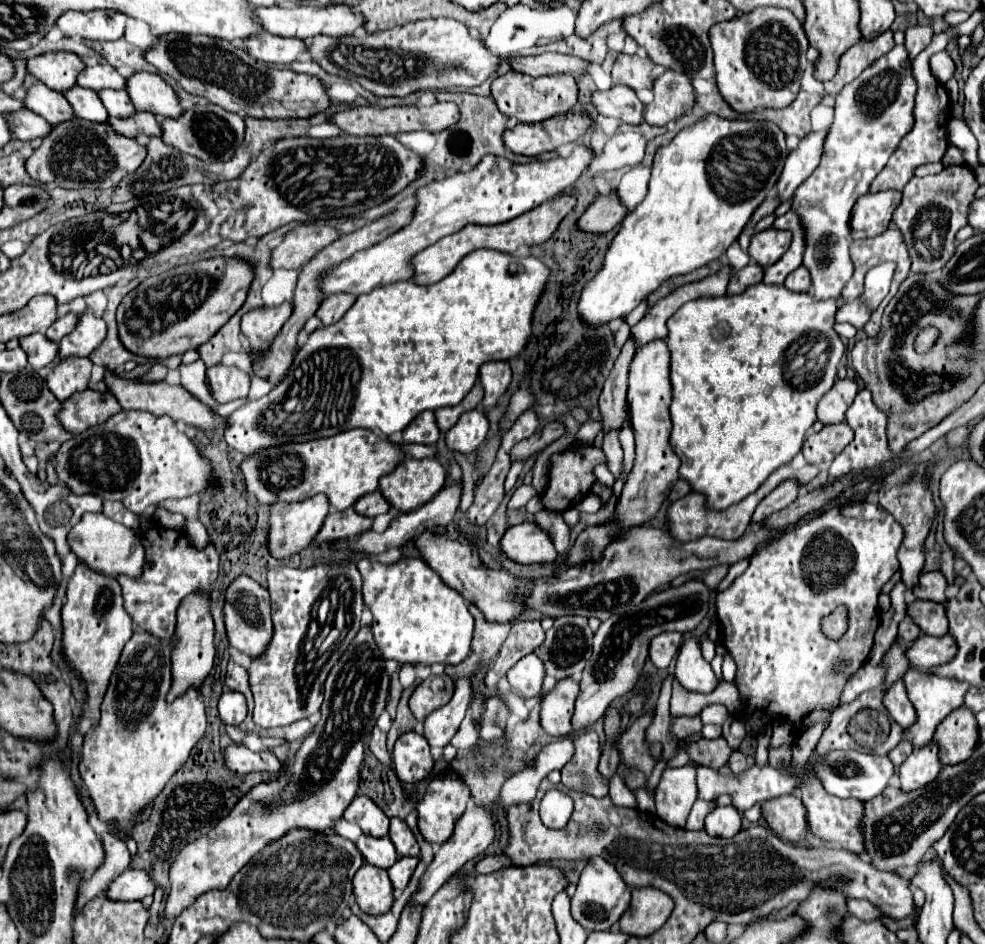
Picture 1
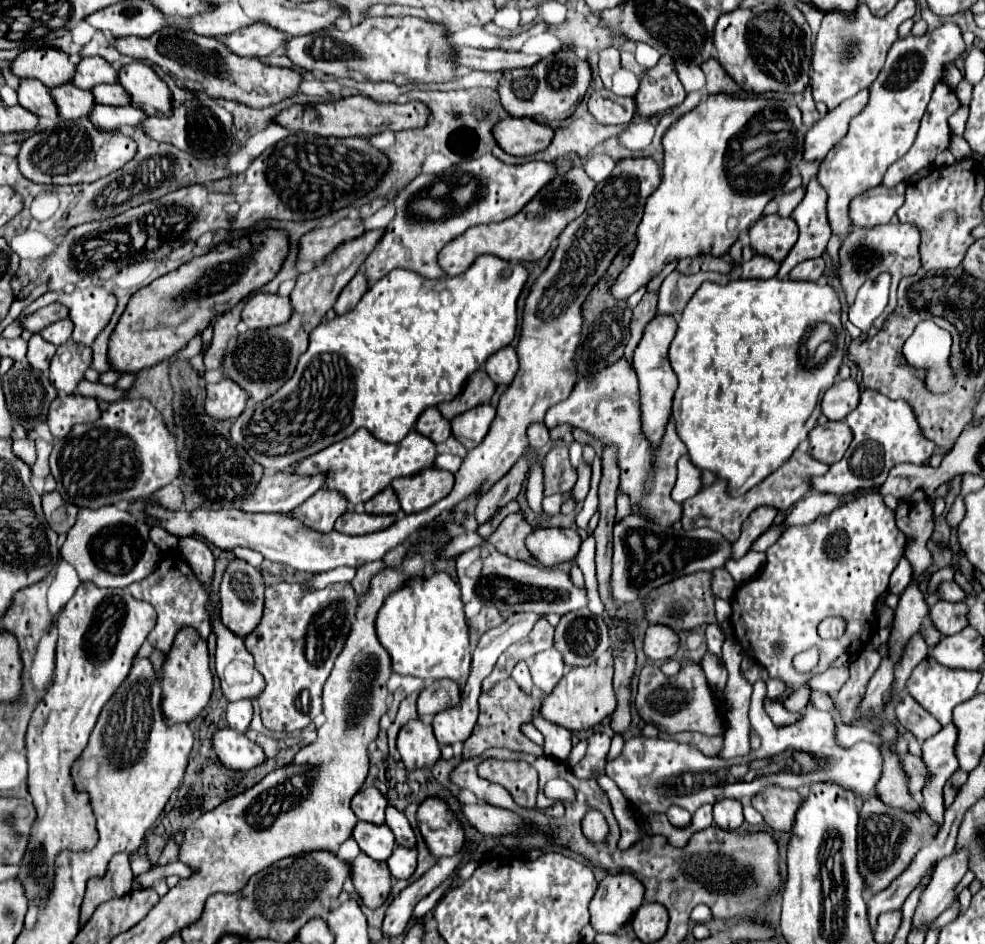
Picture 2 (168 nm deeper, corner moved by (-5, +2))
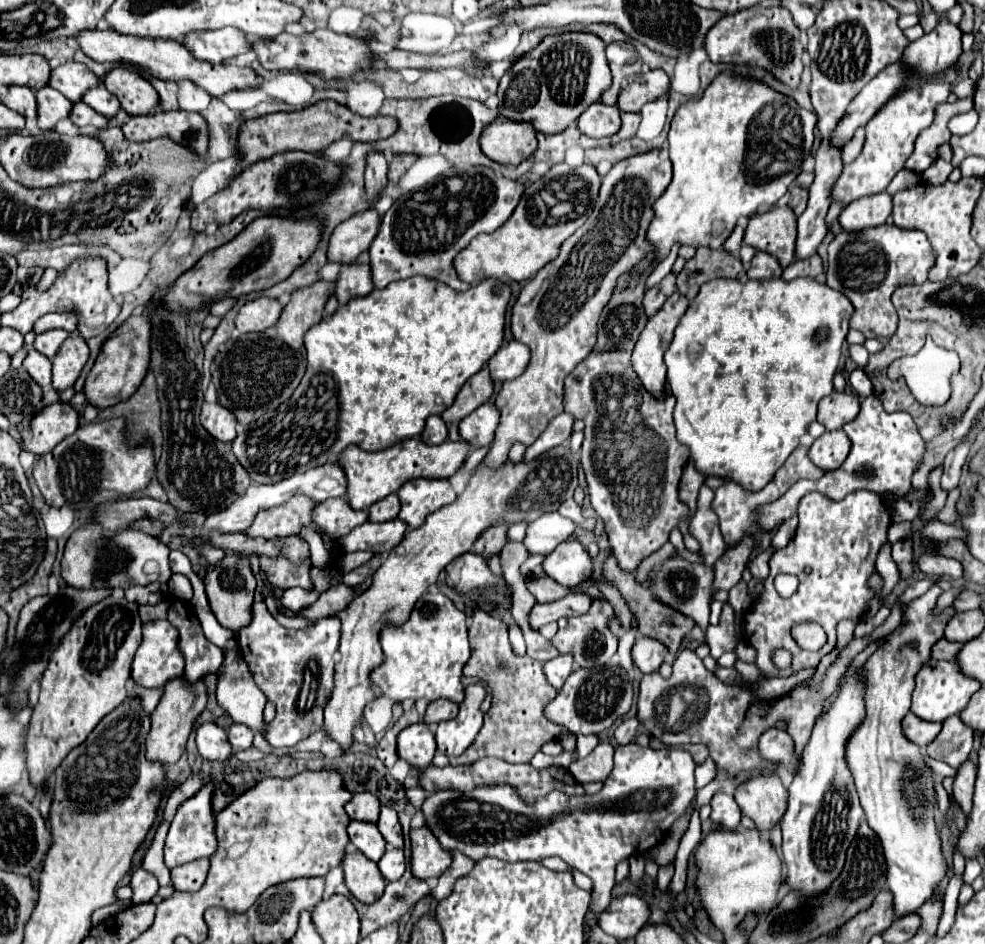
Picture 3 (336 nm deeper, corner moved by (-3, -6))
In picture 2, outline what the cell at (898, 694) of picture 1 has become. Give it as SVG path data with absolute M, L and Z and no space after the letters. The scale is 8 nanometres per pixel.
M904 694L902 700L896 704L896 716L898 716L898 722L916 736L918 742L928 740L942 728L940 722L932 718L924 708L920 708L920 704L908 694Z

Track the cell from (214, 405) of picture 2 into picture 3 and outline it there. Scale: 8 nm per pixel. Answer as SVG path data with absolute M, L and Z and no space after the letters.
M204 402L200 422L222 442L232 442L236 438L236 418L220 402Z

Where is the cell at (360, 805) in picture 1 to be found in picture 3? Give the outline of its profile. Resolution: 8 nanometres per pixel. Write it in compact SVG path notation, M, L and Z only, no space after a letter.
M362 792L362 794L354 794L352 800L344 806L348 816L352 820L360 820L360 822L378 822L378 814L380 814L380 800L370 794L370 792Z

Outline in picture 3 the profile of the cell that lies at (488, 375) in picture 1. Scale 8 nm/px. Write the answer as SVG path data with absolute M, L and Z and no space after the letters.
M512 340L508 342L506 346L502 346L488 362L488 368L490 368L490 376L492 380L496 382L506 382L506 380L514 380L518 378L526 366L528 366L528 360L530 360L530 350L518 342L518 340Z

